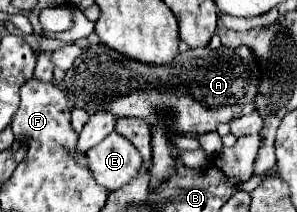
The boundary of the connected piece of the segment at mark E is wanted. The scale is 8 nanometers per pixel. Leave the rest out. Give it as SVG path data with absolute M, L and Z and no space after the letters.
M116 131L92 147L86 157L96 183L108 191L122 189L142 169L142 157L136 147Z

